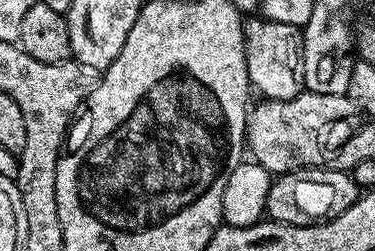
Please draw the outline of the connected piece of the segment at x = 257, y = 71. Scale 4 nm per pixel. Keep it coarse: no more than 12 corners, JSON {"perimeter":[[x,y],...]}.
{"perimeter":[[248,17],[248,84],[270,101],[305,92],[299,25]]}

